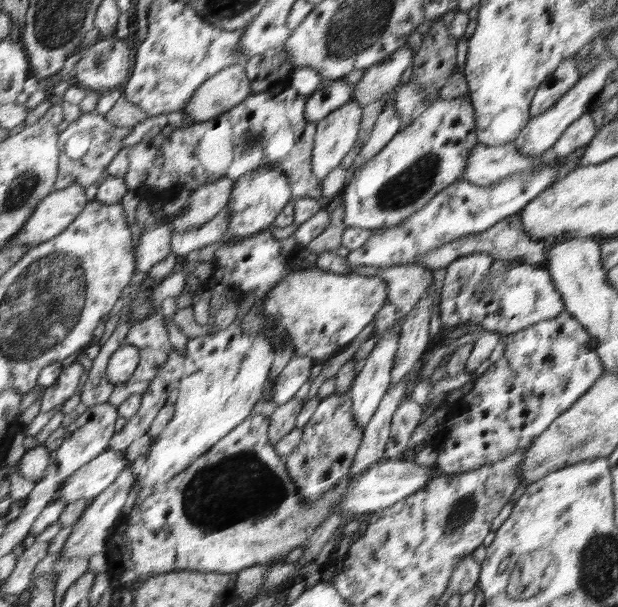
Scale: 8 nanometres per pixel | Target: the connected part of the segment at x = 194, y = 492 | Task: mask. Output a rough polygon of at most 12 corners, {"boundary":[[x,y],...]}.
{"boundary":[[250,416],[127,510],[113,586],[238,573],[439,476],[379,460],[303,501]]}

